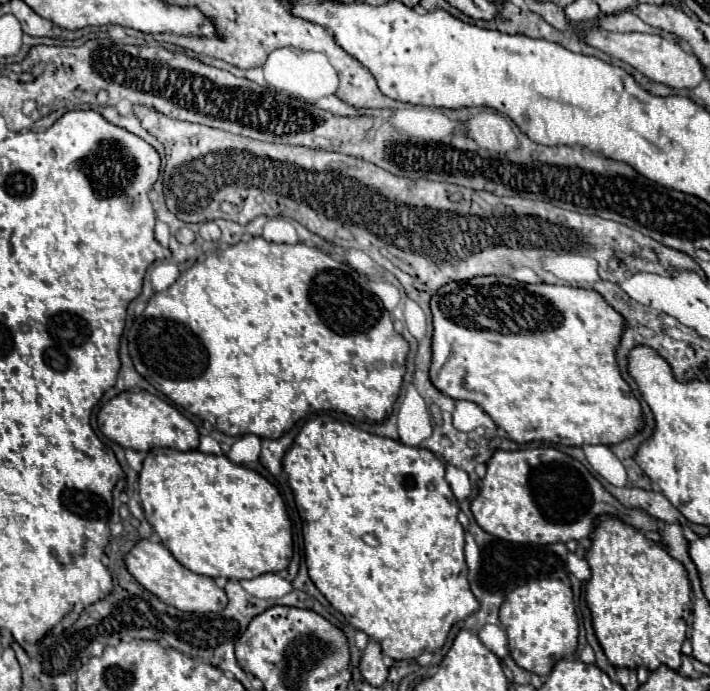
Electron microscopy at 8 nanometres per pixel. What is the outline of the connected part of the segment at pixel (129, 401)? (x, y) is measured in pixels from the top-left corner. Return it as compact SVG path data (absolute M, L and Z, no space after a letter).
M124 391L104 403L98 411L98 429L114 443L124 449L150 451L152 447L170 447L176 451L196 451L198 449L198 429L190 419L186 419L174 405L146 391Z

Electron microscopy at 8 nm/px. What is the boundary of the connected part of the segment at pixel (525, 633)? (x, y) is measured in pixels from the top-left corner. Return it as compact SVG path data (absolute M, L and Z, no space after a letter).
M540 579L510 591L500 607L500 621L508 635L512 659L518 667L530 673L548 675L554 663L576 653L578 619L574 611L572 589L560 579Z

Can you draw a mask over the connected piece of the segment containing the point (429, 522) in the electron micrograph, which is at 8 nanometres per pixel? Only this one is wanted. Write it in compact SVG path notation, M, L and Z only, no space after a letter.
M316 415L314 419L308 419L304 423L292 447L284 453L282 465L284 465L284 471L288 473L288 483L294 493L296 509L306 521L306 527L302 527L302 535L304 535L304 553L306 553L308 573L312 571L312 583L330 601L330 605L344 615L344 619L354 629L364 631L370 639L380 643L384 655L392 657L394 661L408 661L408 659L416 659L424 651L436 651L446 643L450 627L456 621L466 619L478 609L478 601L474 599L466 579L468 567L464 561L464 527L458 521L458 511L460 511L458 501L454 499L452 489L444 479L446 465L432 451L422 447L408 447L400 441L366 433L358 429L356 425L352 425L350 421L338 421L328 415Z

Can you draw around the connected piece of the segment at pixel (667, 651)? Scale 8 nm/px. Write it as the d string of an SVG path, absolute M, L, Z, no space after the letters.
M608 515L596 521L596 533L592 537L592 547L586 553L586 561L592 571L592 577L586 583L586 605L592 613L596 639L608 661L614 667L646 667L654 671L660 665L666 665L678 671L682 665L682 643L688 629L686 621L692 609L690 581L682 563L670 557L662 545L656 545L634 527Z

